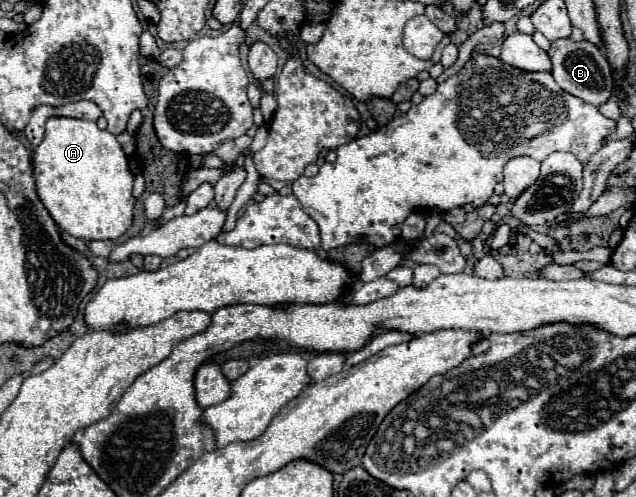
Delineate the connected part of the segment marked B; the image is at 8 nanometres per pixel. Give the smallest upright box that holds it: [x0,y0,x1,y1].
[547,38,615,106]

